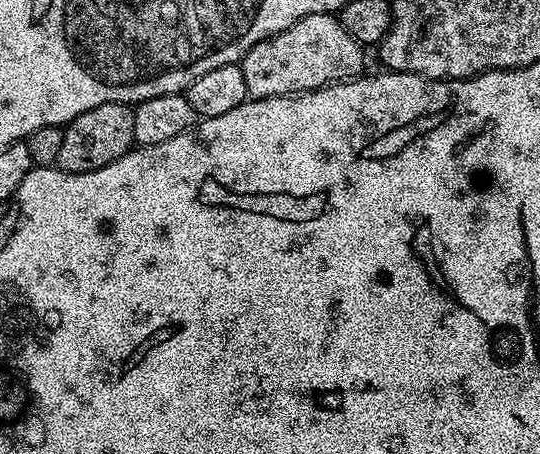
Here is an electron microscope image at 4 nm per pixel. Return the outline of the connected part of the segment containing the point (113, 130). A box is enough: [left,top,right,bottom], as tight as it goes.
[56,102,134,174]

